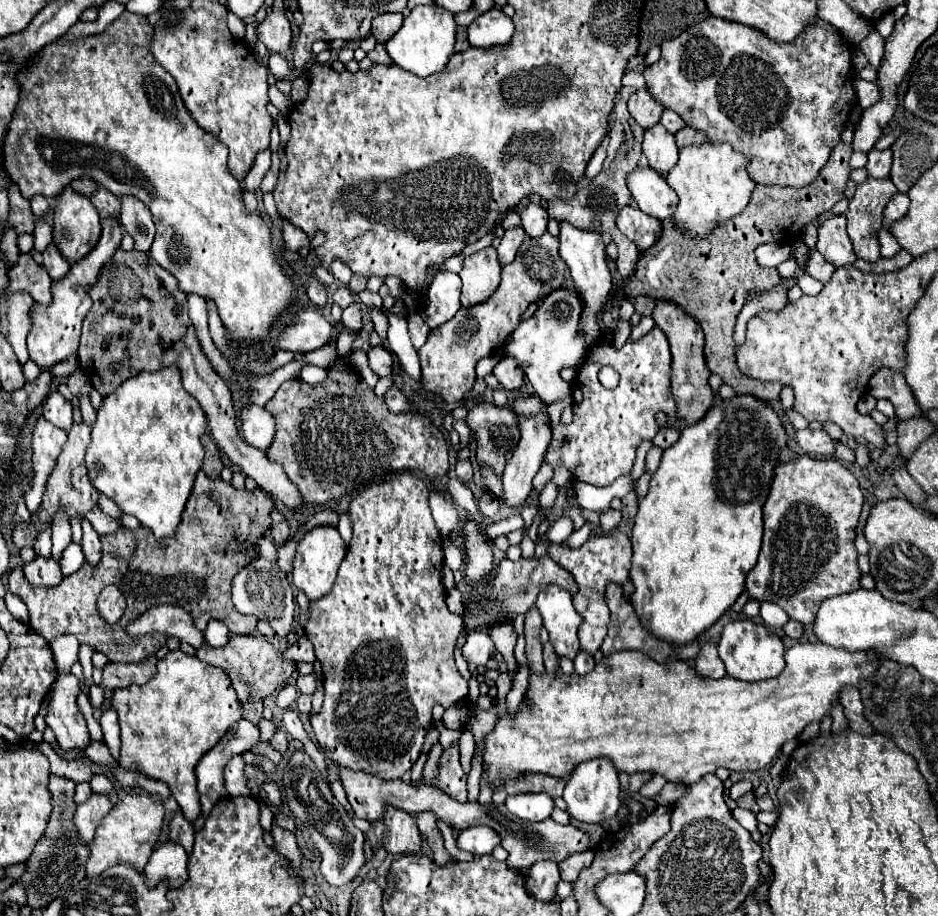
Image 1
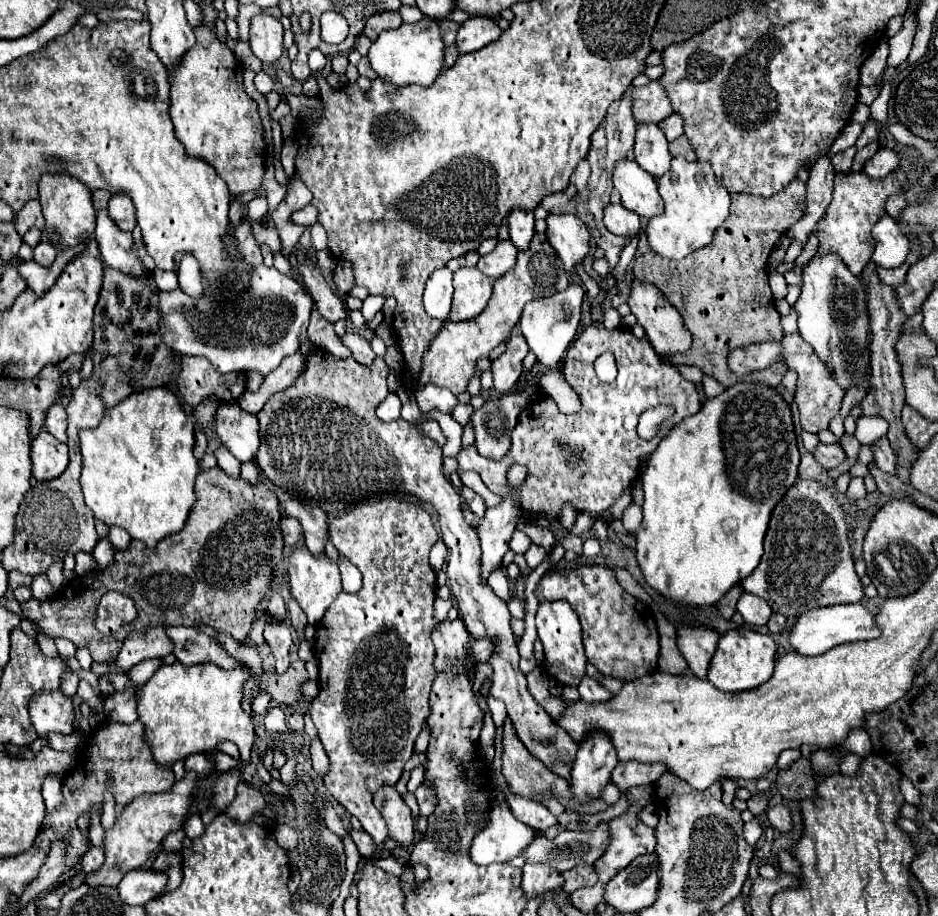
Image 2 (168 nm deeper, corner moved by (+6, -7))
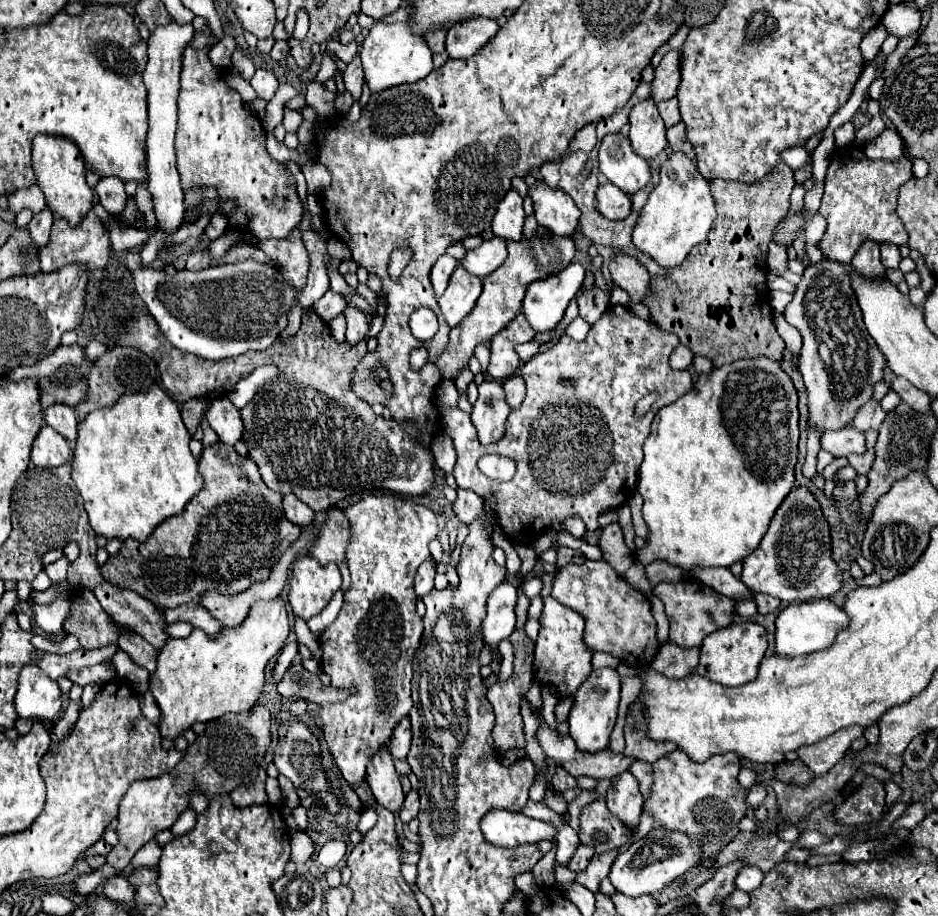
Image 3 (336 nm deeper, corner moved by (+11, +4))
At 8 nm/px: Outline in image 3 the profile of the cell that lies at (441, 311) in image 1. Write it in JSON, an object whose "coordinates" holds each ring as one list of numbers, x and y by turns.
{"coordinates":[[442,255,442,257,434,263,430,277,432,277,432,285,434,285,436,297,440,297,440,295,446,291,448,281,450,281,450,277,452,277,456,265,458,265,458,261,456,261,454,257,448,257,448,255]]}

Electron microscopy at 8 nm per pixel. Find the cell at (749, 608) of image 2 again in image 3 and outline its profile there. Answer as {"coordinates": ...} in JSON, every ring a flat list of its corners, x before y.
{"coordinates":[[708,567,708,569,692,569,694,577,698,581,702,581,704,585,716,589,718,593,726,595,726,597,732,597,732,599,752,599,750,595,750,589,730,573,730,569,724,569,724,567]]}

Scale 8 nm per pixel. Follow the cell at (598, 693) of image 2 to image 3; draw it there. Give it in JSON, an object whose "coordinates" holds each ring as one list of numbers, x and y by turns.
{"coordinates":[[604,667,604,669,594,669,588,679,580,685,580,689,574,695,574,703,570,709,570,735,576,741,580,751,602,751,608,747,610,733,616,723,618,715,618,703,620,703,620,675,614,667]]}

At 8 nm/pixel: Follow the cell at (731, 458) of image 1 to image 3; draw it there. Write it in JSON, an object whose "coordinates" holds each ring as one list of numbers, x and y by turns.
{"coordinates":[[768,357,740,359,700,375,692,387,684,397,656,413,652,431,644,443,638,491,644,497,642,513,650,537,646,547,636,555,644,566,661,559,690,571,694,565,730,567,742,561,758,547,770,519,794,485,798,395,780,361,770,361]]}

